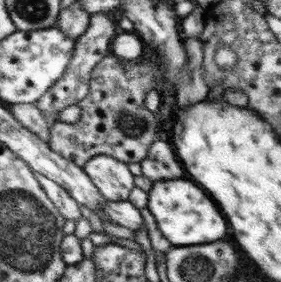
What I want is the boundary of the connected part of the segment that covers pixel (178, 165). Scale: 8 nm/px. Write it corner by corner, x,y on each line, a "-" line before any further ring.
157,139
151,146
151,155
141,163
143,173
154,182
181,179
185,175
185,165
181,159
175,159
176,150
172,141

